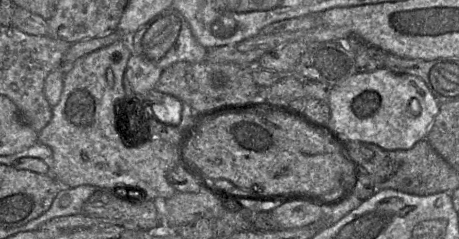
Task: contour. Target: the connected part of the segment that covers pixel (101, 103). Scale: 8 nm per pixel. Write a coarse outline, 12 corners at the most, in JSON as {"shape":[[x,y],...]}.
{"shape":[[126,37],[67,68],[38,141],[63,185],[177,192],[176,146],[133,139]]}

